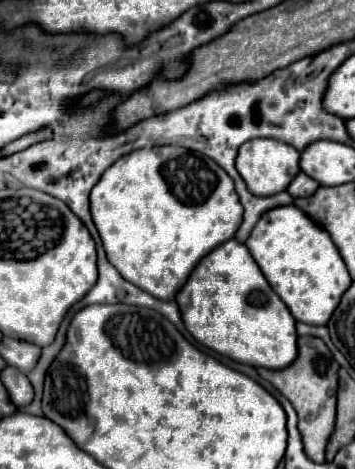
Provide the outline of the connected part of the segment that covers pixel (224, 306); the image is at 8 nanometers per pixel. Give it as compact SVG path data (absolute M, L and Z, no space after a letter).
M238 240L220 244L220 248L216 248L216 252L210 252L206 260L200 260L200 266L196 266L188 278L188 284L184 284L184 288L178 292L176 302L180 306L186 330L194 336L194 340L222 356L270 370L282 370L296 360L296 320L292 320L288 306L276 296L276 292L272 292L268 280L252 260L248 248Z

